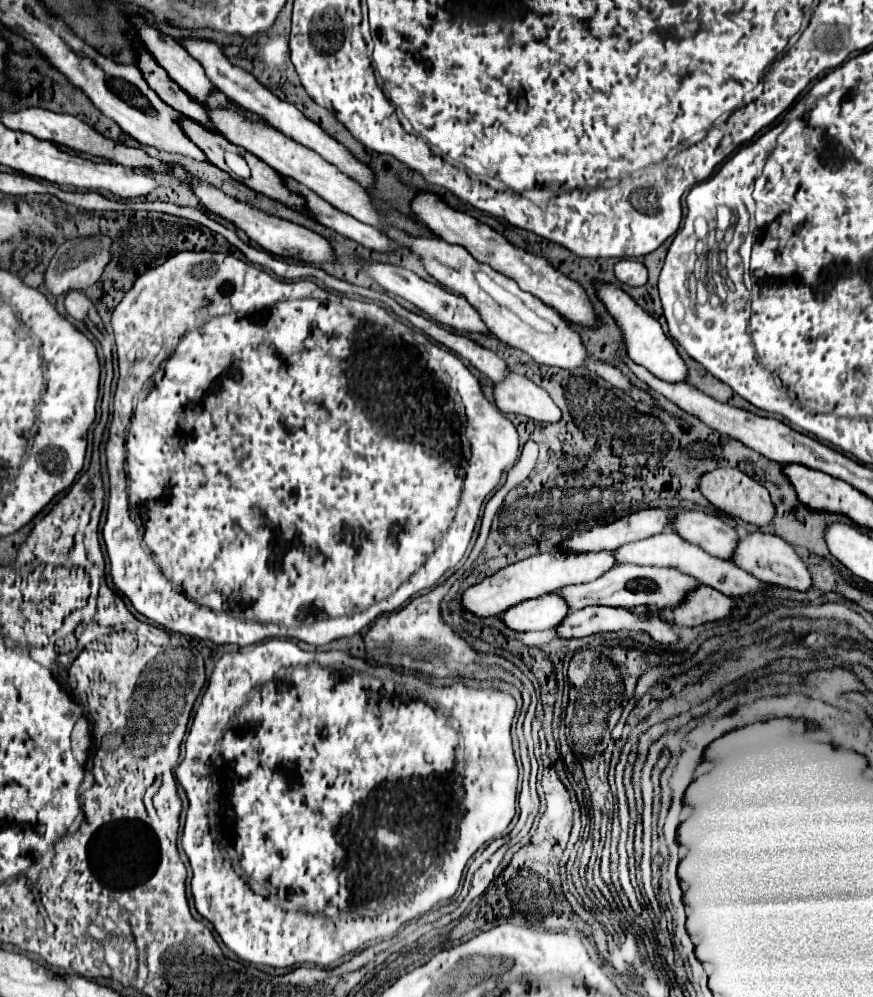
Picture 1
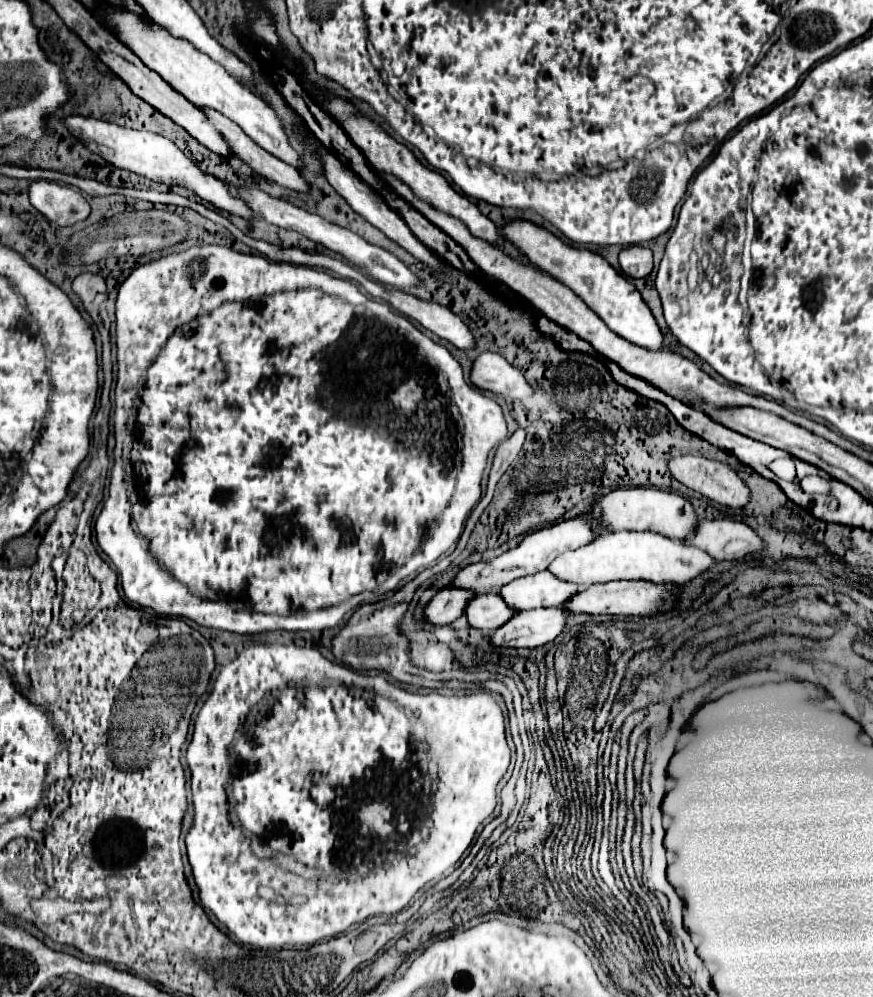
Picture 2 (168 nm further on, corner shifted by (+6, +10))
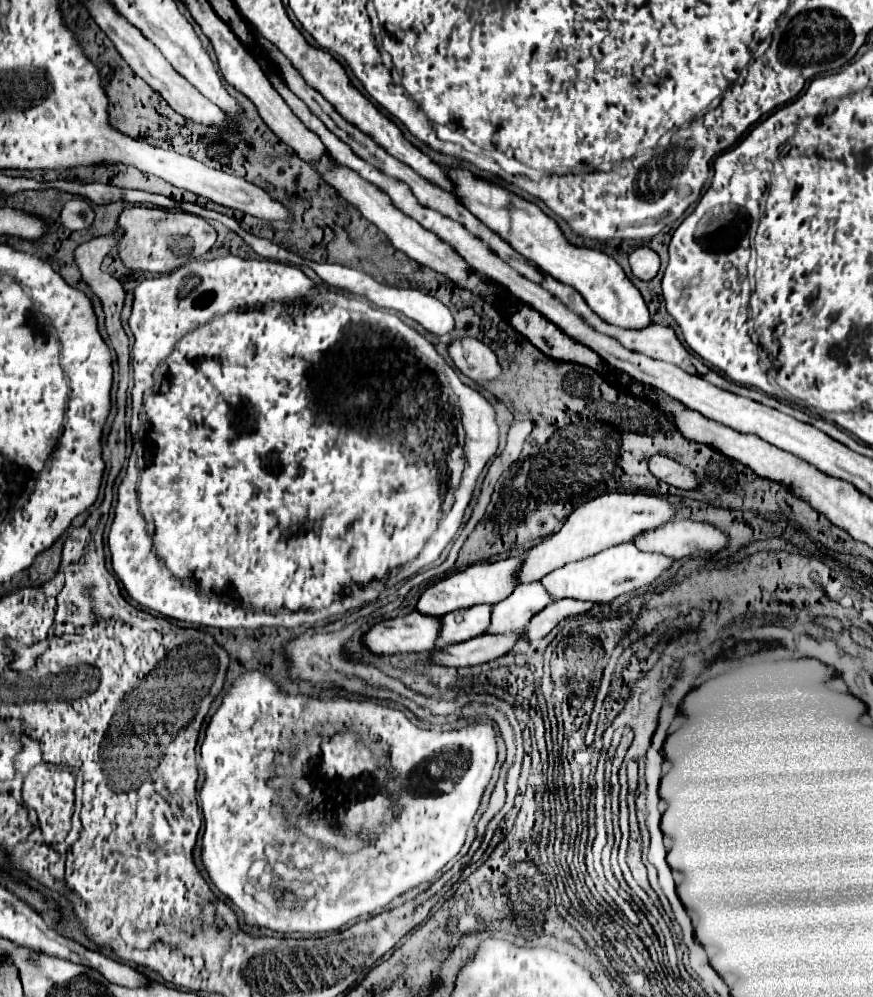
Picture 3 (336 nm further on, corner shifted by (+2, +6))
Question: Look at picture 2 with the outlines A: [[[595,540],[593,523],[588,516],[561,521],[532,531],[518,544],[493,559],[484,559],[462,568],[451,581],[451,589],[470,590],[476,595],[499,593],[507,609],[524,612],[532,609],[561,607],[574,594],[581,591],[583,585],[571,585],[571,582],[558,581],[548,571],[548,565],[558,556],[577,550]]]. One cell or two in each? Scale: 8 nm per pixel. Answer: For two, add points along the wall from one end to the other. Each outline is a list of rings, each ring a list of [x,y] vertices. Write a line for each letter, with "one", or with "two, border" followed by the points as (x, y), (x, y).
A: two, border (547, 569), (518, 577), (506, 583), (499, 592)

